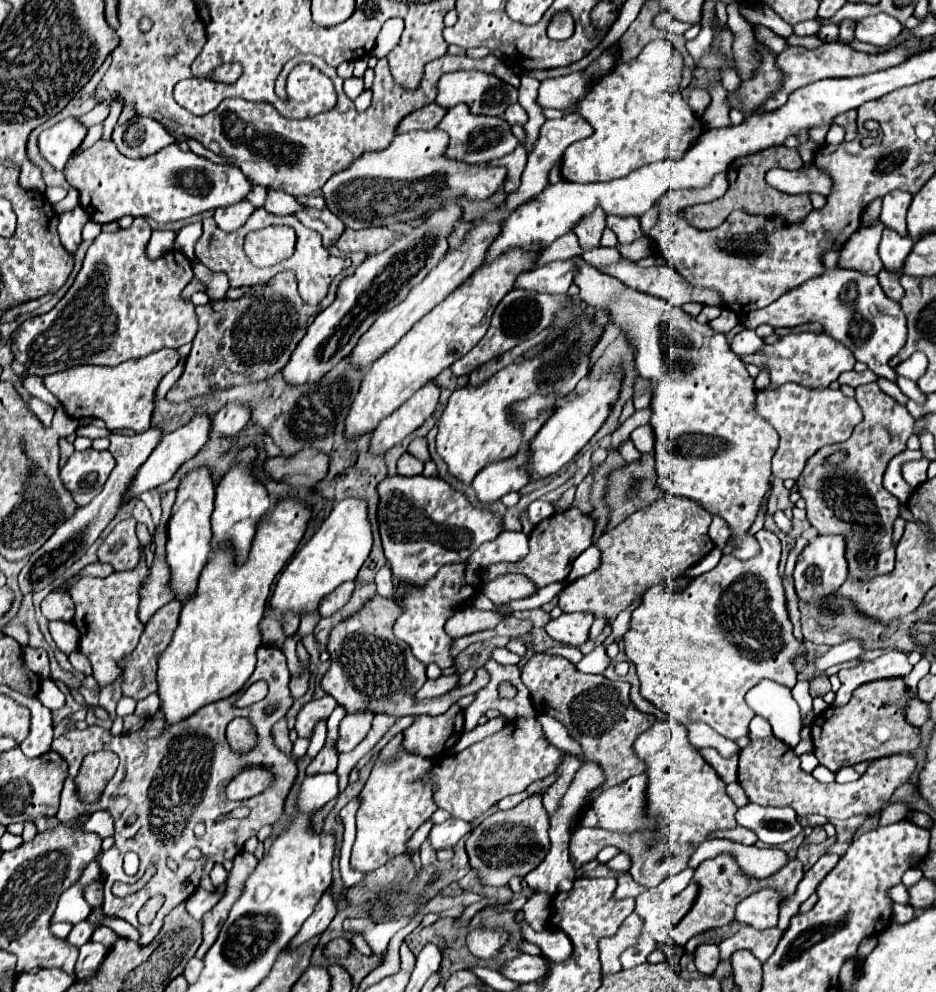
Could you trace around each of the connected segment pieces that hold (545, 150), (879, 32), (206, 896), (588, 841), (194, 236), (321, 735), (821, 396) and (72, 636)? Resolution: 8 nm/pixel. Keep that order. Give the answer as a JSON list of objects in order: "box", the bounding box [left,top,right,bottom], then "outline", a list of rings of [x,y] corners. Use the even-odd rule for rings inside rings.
[{"box":[504,113,592,211],"outline":[[[566,113],[562,119],[550,119],[550,121],[546,121],[544,125],[542,125],[542,129],[540,129],[540,135],[538,135],[538,141],[536,141],[536,145],[534,145],[534,149],[530,151],[530,155],[528,155],[528,165],[526,165],[526,169],[524,169],[524,173],[522,173],[522,185],[520,185],[520,189],[516,191],[516,193],[510,193],[510,195],[506,195],[506,201],[504,201],[504,209],[506,211],[514,211],[516,207],[520,207],[524,201],[528,201],[528,197],[534,197],[536,193],[540,193],[542,189],[546,189],[548,187],[548,175],[550,175],[550,171],[552,171],[552,167],[562,159],[562,155],[564,155],[564,149],[568,147],[568,145],[572,145],[574,141],[578,141],[578,139],[586,139],[586,137],[590,137],[592,135],[592,127],[588,125],[588,121],[584,119],[584,117],[580,117],[578,113]]]},{"box":[854,13,902,47],"outline":[[[878,13],[878,15],[862,19],[856,25],[856,33],[854,35],[856,35],[858,41],[884,47],[892,39],[896,39],[900,31],[902,31],[902,23],[900,21],[896,21],[894,17],[888,17],[886,13]]]},{"box":[186,887,222,921],"outline":[[[198,887],[198,889],[192,893],[192,897],[188,897],[186,909],[188,909],[188,913],[190,913],[196,921],[200,921],[202,915],[204,915],[206,911],[210,911],[210,909],[218,903],[220,897],[222,897],[220,893],[208,893],[208,891],[204,891],[202,887]]]},{"box":[570,719,736,887],"outline":[[[672,719],[654,723],[634,741],[634,753],[646,763],[646,813],[656,817],[660,827],[632,833],[616,833],[602,827],[581,827],[571,836],[570,860],[578,870],[584,863],[596,858],[601,845],[614,845],[630,857],[632,879],[644,887],[656,887],[666,877],[688,867],[688,857],[696,851],[696,845],[706,841],[716,831],[736,827],[736,805],[726,795],[726,783],[688,741],[684,725]]]},{"box":[174,221,202,261],"outline":[[[196,221],[196,223],[190,223],[186,227],[182,227],[178,233],[176,233],[176,241],[174,241],[174,249],[184,253],[190,261],[196,259],[194,255],[194,245],[196,241],[202,237],[202,223]]]},{"box":[308,721,328,757],"outline":[[[318,721],[316,723],[316,729],[314,729],[314,733],[312,733],[312,741],[310,741],[310,747],[308,747],[308,755],[310,757],[316,757],[318,755],[318,751],[324,747],[324,743],[326,743],[326,733],[328,733],[328,727],[326,727],[326,721]]]},{"box":[756,385,862,479],"outline":[[[804,385],[768,387],[756,393],[756,413],[764,417],[780,435],[780,445],[772,457],[772,475],[778,479],[798,479],[806,461],[824,445],[842,443],[862,421],[858,403],[838,389],[808,389]]]},{"box":[49,621,78,655],"outline":[[[50,621],[49,632],[54,643],[58,645],[58,649],[64,651],[66,655],[78,647],[78,631],[72,621]]]}]

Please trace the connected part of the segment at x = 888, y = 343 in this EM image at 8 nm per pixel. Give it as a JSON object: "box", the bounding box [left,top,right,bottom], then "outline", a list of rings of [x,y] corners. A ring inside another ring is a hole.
{"box":[744,267,908,383],"outline":[[[837,267],[826,270],[824,275],[780,295],[768,307],[748,313],[744,325],[748,329],[756,329],[764,323],[772,327],[796,327],[810,321],[820,323],[828,335],[846,345],[856,361],[866,363],[876,375],[896,383],[898,375],[888,367],[888,361],[904,347],[908,335],[906,317],[900,305],[886,297],[876,275]]]}

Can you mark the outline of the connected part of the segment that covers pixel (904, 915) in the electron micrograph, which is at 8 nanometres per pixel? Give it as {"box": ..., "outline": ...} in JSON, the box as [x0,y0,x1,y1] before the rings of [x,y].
{"box":[892,905,916,923],"outline":[[[894,905],[894,913],[892,913],[894,921],[908,923],[914,917],[916,917],[916,909],[912,905]]]}

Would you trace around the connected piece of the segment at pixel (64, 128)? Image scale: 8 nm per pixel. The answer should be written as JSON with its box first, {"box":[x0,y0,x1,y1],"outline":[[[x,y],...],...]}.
{"box":[38,117,86,171],"outline":[[[68,117],[40,133],[38,149],[40,149],[40,155],[56,171],[62,171],[68,157],[72,155],[74,149],[78,149],[78,145],[82,143],[84,137],[86,137],[86,127],[80,125],[78,119]]]}

